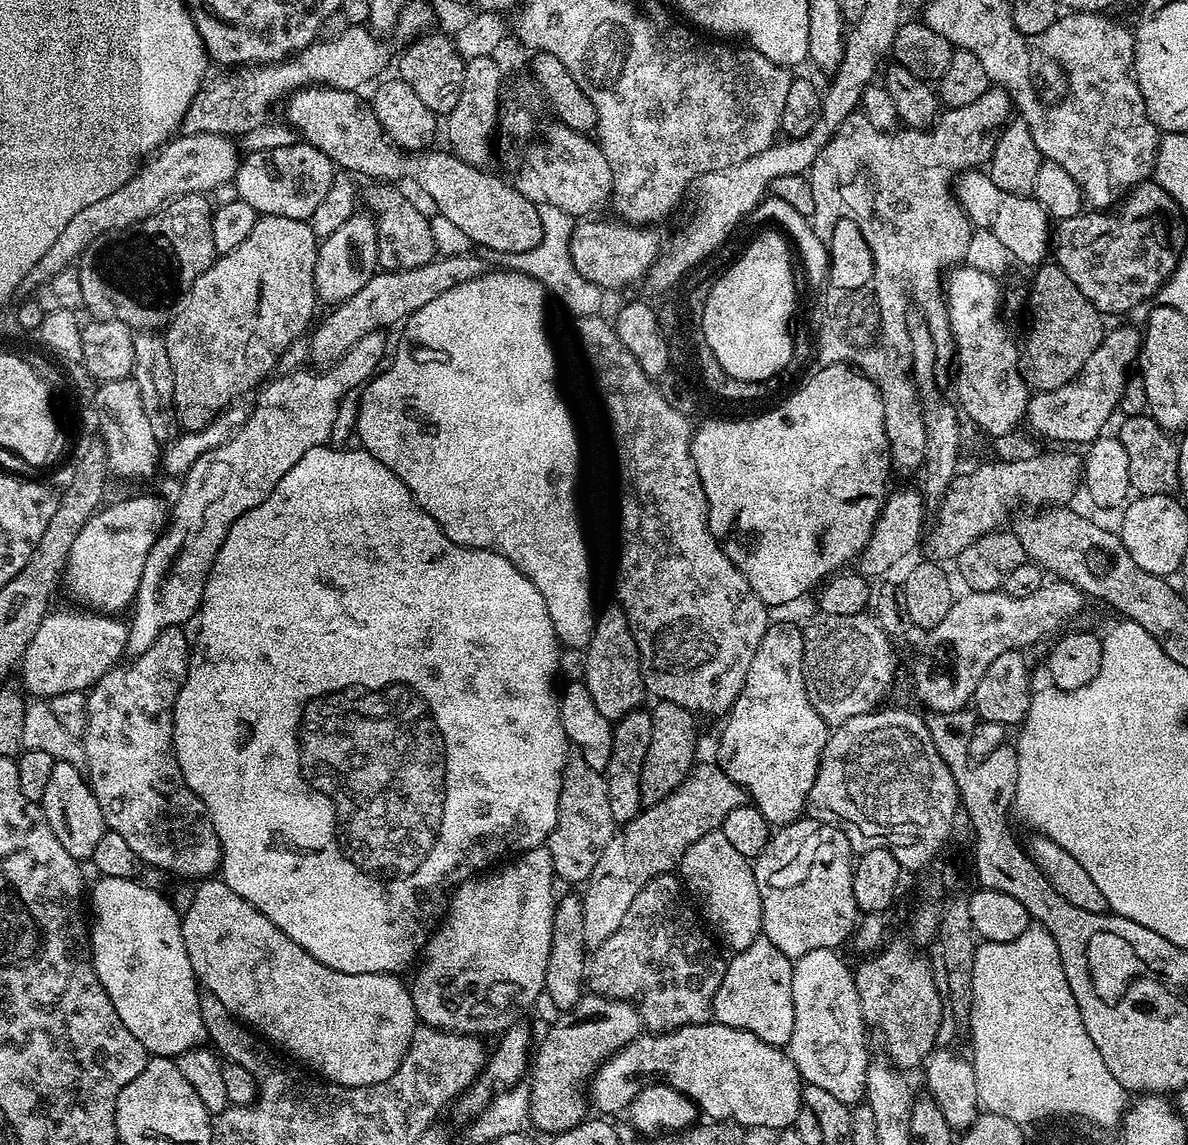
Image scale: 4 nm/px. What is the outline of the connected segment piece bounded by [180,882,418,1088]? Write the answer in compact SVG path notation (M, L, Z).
M212 882L197 887L196 896L192 900L190 910L183 913L180 922L186 954L190 958L190 966L196 972L199 987L205 992L214 994L214 998L218 998L218 1002L222 1002L222 1006L226 1006L226 1010L230 1010L230 1014L235 1016L241 1024L255 1030L265 1041L273 1040L277 1044L275 1047L281 1053L290 1052L292 1055L297 1056L302 1063L309 1064L316 1072L321 1072L325 1076L325 1078L323 1077L325 1081L332 1080L328 1082L333 1085L342 1088L361 1088L362 1086L370 1086L390 1078L390 1074L394 1074L400 1068L402 1058L408 1053L408 1042L412 1039L418 1027L416 1007L412 1001L409 985L407 983L403 984L399 975L390 972L346 974L345 972L334 970L330 966L318 962L310 953L302 950L302 946L298 946L286 934L282 934L282 930L278 930L278 926L274 926L274 922L270 922L270 918L266 918L266 914L262 914L257 908L250 906L250 902L246 902L246 898L242 898L233 892L228 892L226 898L228 901L223 904Z

